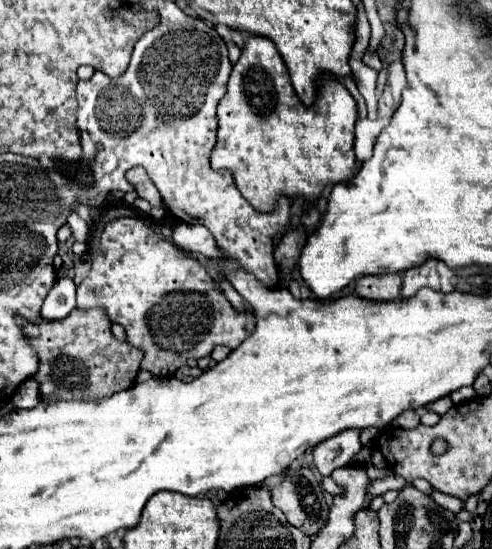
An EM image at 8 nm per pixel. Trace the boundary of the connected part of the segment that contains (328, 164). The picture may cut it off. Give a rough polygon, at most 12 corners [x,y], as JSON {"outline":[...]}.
{"outline":[[250,36],[218,104],[212,168],[258,212],[354,176],[356,100],[306,108]]}

